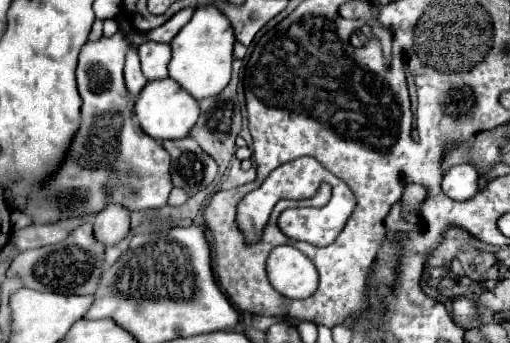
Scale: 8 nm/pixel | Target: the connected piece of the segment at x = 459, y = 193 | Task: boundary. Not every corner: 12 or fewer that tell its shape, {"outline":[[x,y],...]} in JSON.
{"outline":[[471,164],[449,168],[441,190],[453,200],[469,200],[479,190]]}

